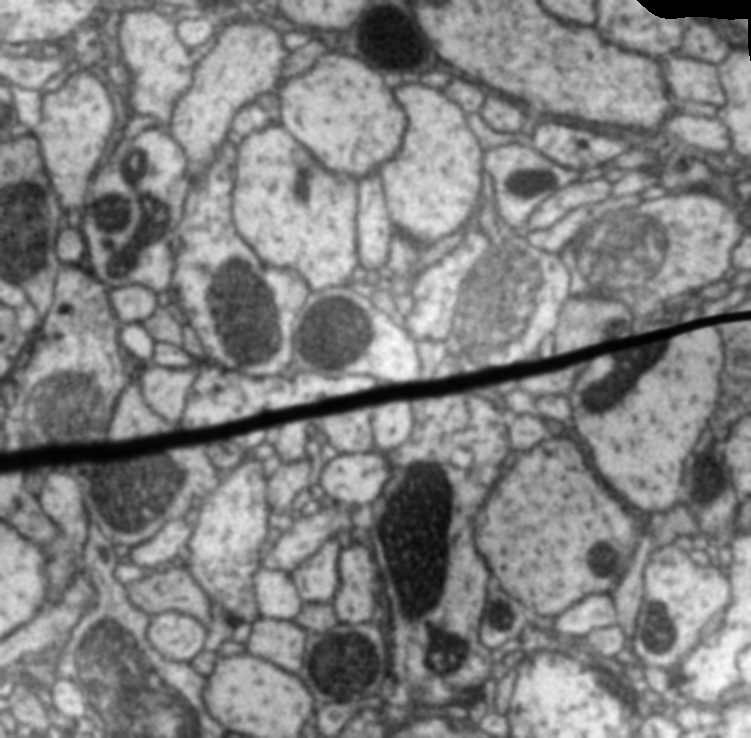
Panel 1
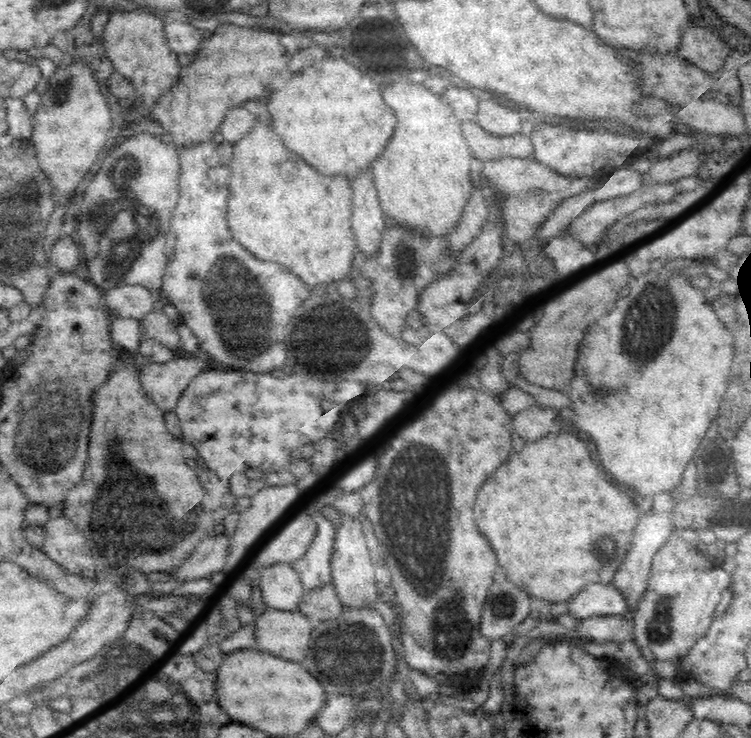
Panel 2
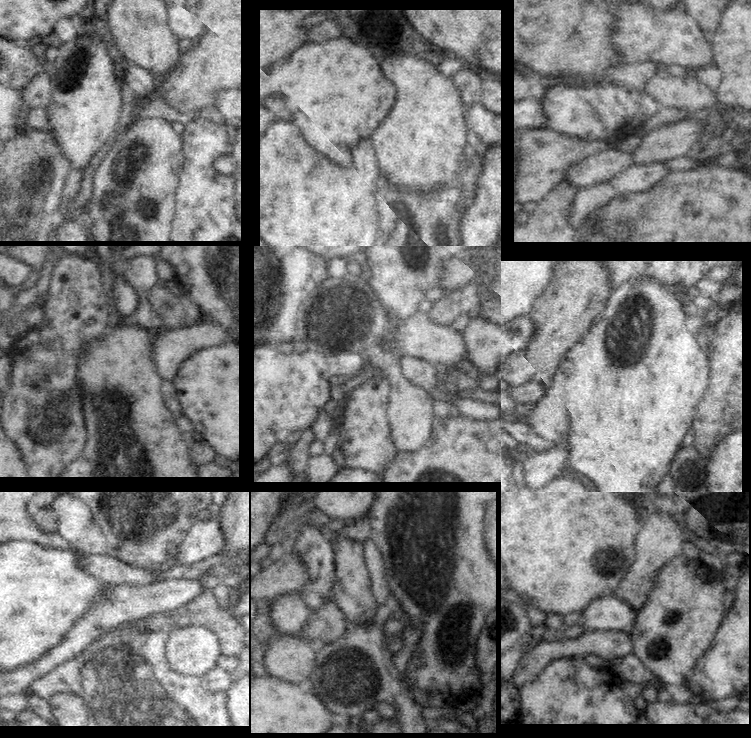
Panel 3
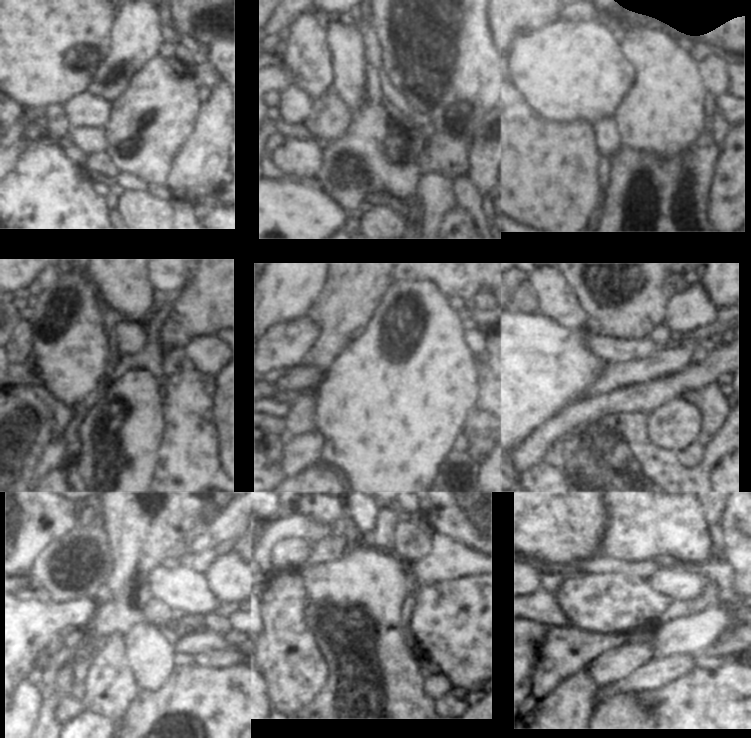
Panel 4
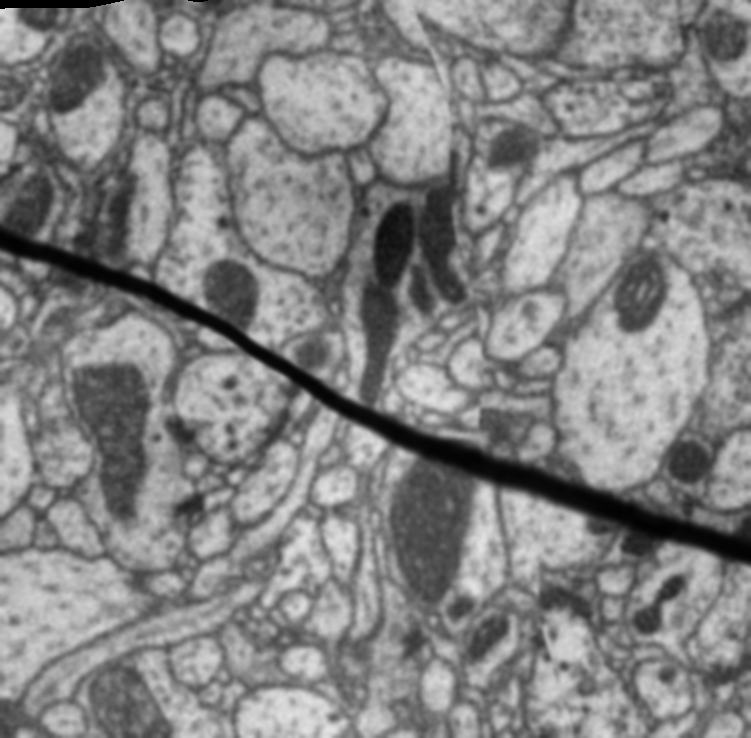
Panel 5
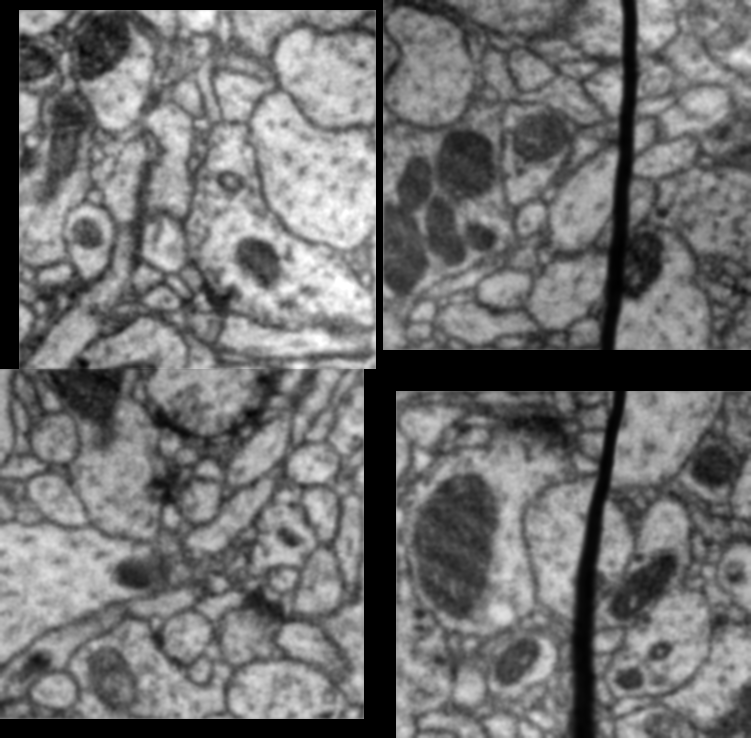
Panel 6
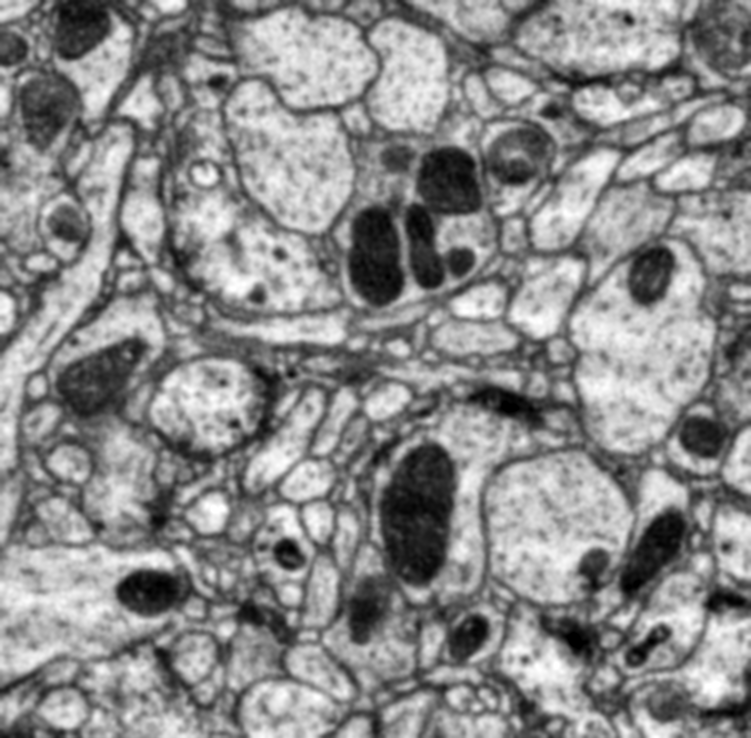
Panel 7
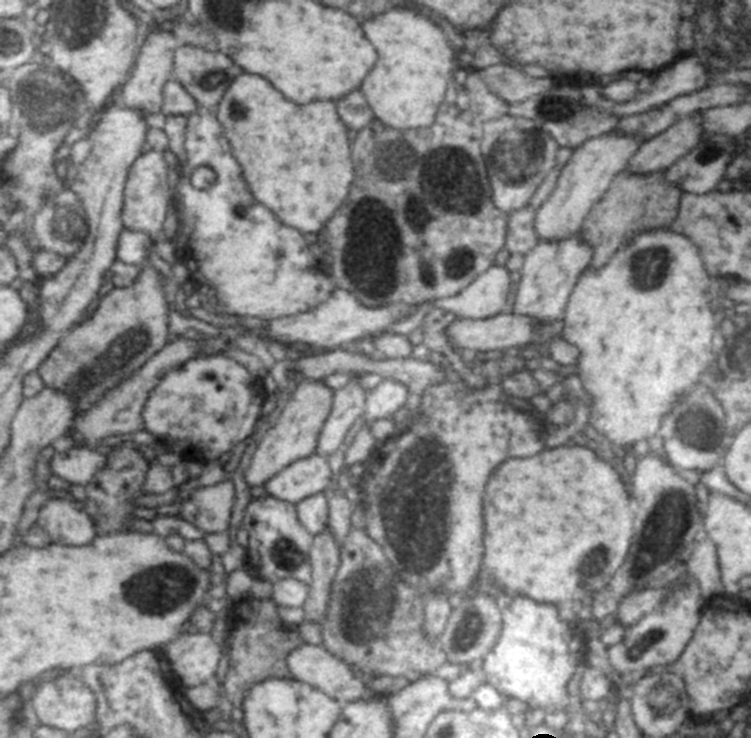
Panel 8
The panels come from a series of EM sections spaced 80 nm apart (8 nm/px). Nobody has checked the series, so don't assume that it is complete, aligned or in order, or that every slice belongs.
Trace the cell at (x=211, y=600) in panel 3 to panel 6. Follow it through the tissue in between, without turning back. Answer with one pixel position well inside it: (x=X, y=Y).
(x=247, y=635)

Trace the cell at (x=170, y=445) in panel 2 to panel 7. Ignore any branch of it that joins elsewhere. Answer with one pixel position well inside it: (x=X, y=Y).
(x=99, y=364)

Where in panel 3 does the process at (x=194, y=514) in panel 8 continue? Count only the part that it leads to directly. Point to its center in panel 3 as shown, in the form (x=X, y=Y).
(x=205, y=539)

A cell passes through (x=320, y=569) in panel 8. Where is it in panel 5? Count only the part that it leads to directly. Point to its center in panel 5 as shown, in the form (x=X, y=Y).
(x=331, y=617)

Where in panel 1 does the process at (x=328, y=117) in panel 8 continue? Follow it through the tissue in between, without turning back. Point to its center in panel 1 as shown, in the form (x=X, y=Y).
(x=292, y=211)

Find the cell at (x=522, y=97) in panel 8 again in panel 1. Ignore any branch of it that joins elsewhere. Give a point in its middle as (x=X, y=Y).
(x=502, y=116)

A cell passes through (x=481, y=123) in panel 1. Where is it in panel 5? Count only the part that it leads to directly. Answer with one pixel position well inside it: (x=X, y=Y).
(x=529, y=109)

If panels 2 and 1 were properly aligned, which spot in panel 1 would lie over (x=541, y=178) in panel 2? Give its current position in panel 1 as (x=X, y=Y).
(x=544, y=169)

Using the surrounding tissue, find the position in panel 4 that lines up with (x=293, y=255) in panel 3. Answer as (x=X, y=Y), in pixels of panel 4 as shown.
(x=34, y=501)

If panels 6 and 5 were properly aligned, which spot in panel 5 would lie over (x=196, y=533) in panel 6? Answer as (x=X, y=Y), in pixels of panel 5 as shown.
(x=211, y=558)

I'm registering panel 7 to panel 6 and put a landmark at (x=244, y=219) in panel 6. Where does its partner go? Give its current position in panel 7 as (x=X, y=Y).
(x=219, y=209)

